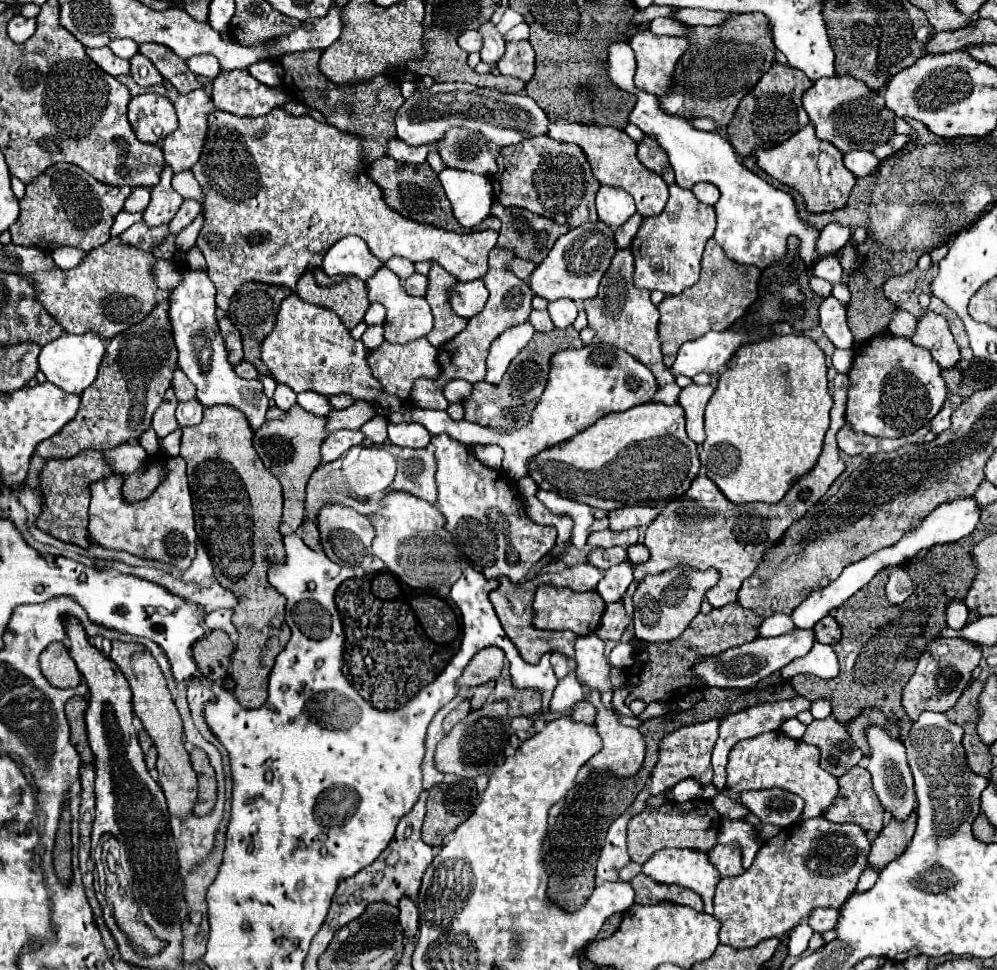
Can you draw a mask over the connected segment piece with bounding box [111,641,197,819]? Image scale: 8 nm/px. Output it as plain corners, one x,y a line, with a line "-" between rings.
113,641
111,649
113,663
121,669
125,679
129,681
131,693
133,693
133,711
141,719
145,731
153,739
157,747
157,771
159,771
159,785
167,797
169,811
175,813
179,819
185,819
191,815
193,803
197,801
197,773
193,771
189,763
189,753
183,747
183,723
179,717
179,711
171,699
171,693
167,689
167,681
153,659
153,655
137,643
121,643

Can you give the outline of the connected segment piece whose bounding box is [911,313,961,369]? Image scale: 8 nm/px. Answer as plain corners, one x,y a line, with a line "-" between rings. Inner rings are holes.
925,313
917,321
917,333
911,341
919,347
925,347
931,353
931,357
941,365
941,369
949,369
957,365
957,361
961,359
959,347
953,341
945,317
937,313

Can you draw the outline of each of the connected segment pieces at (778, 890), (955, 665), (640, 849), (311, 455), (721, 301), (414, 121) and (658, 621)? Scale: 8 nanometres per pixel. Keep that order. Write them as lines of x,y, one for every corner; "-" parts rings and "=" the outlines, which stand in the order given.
815,817
789,829
781,829
777,837
763,843
763,849
755,855
751,869
747,869
739,877
725,877
719,881
715,893
715,919
721,921
721,943
735,949
749,949
755,947
759,941
785,935
801,919
807,919
809,913
817,907
839,909
855,891
859,875
867,867
869,849
871,843
865,831
853,823
831,823
825,821
825,817
=
965,639
931,641
927,645
925,653
921,655
913,677
903,687
901,703
903,703
903,709
909,715
909,719
917,721
917,717
923,711
937,711
937,713
949,711
961,697
963,689
967,687
967,683
971,679
971,671
979,665
979,659
981,659
981,647
967,643
=
693,799
687,803
675,803
667,801
659,809
645,809
639,815
631,817
627,827
627,843
629,843
629,857
631,861
643,865
653,857
657,851
665,847
677,847
677,849
697,849
707,853
717,845
717,833
721,827
721,817
713,809
713,805
705,799
=
293,405
289,411
281,411
277,407
267,411
267,421
263,427
255,433
253,445
257,449
257,455
267,465
267,469
281,481
283,485
283,519
281,519
281,535
295,533
301,521
305,519
305,485
311,477
311,473
321,463
321,443
327,437
325,431
325,417
313,415
299,405
=
715,239
707,241
703,263
701,263
701,277
699,281
685,289
681,295
669,295
659,305
659,339
663,349
663,361
667,367
673,365
677,349
685,341
693,341
697,337
703,337
707,331
725,331
729,329
737,319
745,315
749,305
759,297
757,285
759,285
761,271
751,265
739,265
731,261
723,249
717,245
=
435,83
429,89
419,89
405,99
395,117
397,137
415,147
437,143
451,127
463,127
471,133
479,133
479,137
487,143
503,149
529,137
545,135
547,123
545,111
527,95
501,93
497,89
475,87
469,83
=
687,567
681,569
667,569
659,575
649,575
645,581
637,587
633,595
635,609
633,614
634,635
641,641
666,642
677,639
691,619
699,613
699,607
703,603
705,591
709,591
715,583
719,573
715,569
707,571
693,571

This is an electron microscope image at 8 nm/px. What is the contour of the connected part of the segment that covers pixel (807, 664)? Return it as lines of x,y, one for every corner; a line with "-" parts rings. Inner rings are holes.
815,643
813,649
795,661
791,661
783,671
779,671
783,679
791,679
799,673
811,673
821,679
835,677
839,673
839,663
833,647
827,647
823,643

